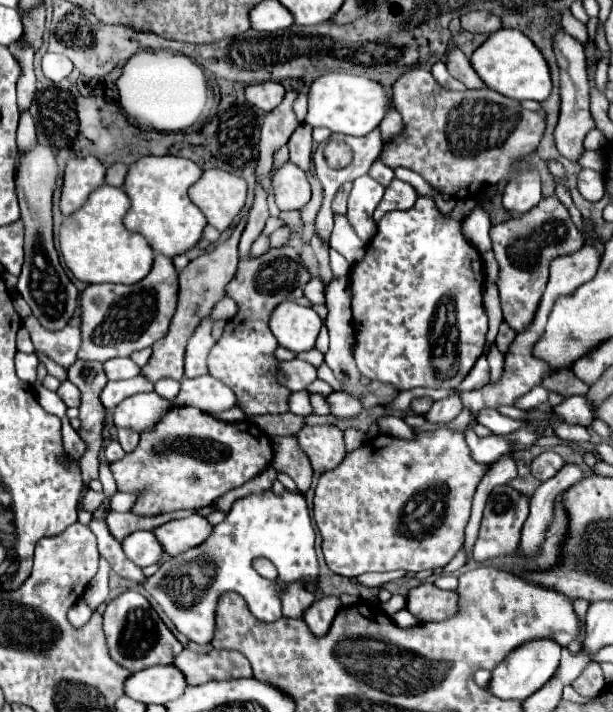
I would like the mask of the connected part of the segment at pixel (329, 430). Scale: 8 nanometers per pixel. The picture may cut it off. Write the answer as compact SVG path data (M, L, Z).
M304 426L298 442L316 472L326 472L344 460L344 436L334 426Z

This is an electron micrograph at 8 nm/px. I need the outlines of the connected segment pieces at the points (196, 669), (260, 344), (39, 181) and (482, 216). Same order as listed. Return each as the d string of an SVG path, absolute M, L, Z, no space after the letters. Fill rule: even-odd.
M184 648L174 664L186 674L192 686L206 684L212 680L234 680L252 678L252 666L248 658L234 650L212 650L208 654Z
M290 246L272 248L260 258L240 260L238 274L234 282L226 288L228 296L234 298L240 306L238 314L228 320L222 338L208 354L208 372L210 376L222 380L238 398L238 406L246 416L256 414L284 414L288 412L290 390L282 388L276 380L274 350L278 342L268 328L268 320L276 304L280 302L280 292L292 290L292 286L304 286L310 280L308 270L300 262L300 254Z
M36 142L32 148L20 154L16 166L16 196L20 202L20 218L24 222L24 266L18 278L18 292L30 304L38 322L48 330L64 328L78 304L78 290L60 266L60 258L54 248L52 194L58 176L60 170L56 150L52 146Z
M480 206L472 208L470 214L464 218L462 222L462 232L466 234L468 242L478 250L478 252L484 252L484 250L490 250L490 236L488 236L488 230L490 230L490 218L488 218L488 212Z

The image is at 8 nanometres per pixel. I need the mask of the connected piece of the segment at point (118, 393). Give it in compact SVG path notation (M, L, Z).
M138 374L136 378L130 380L120 380L120 382L108 382L100 394L100 402L106 410L114 410L114 406L118 406L118 402L122 402L124 398L128 398L130 394L136 392L152 392L154 384L144 378L142 374Z

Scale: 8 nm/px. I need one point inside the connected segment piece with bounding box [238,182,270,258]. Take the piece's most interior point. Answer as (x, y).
(259, 214)

